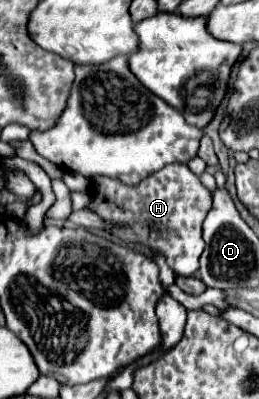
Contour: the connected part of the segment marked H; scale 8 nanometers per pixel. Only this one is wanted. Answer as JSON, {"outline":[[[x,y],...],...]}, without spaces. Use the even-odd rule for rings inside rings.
{"outline":[[[172,163],[156,175],[148,175],[136,187],[128,187],[118,179],[90,179],[92,201],[86,209],[94,211],[102,221],[112,223],[110,233],[126,243],[138,243],[150,251],[164,255],[168,267],[176,275],[190,277],[198,269],[198,259],[204,251],[202,223],[212,207],[212,193],[202,185],[200,177],[194,175],[188,165]],[[158,235],[158,237],[154,237]]]}

